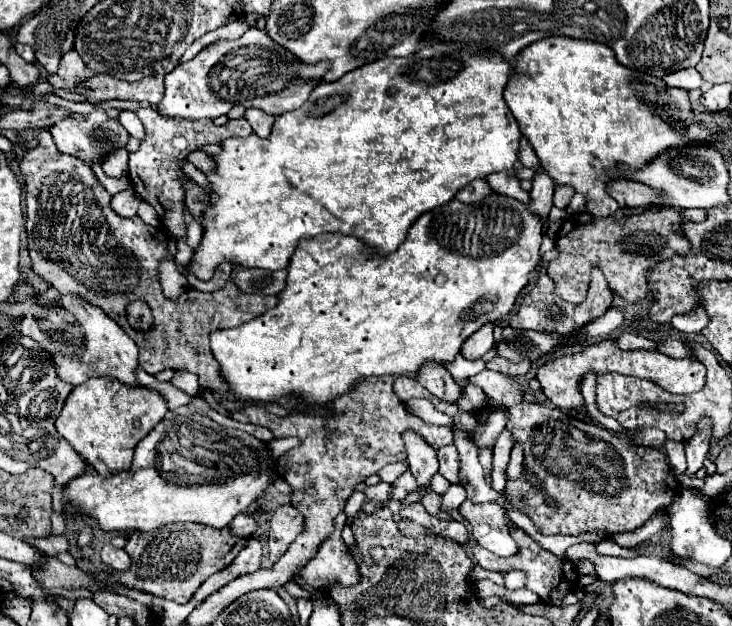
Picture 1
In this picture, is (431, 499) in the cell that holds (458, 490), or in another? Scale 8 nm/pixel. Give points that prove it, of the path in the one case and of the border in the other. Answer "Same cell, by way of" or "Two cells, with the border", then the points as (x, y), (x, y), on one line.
Two cells, with the border (443, 496), (442, 510), (448, 512), (452, 516), (452, 518), (454, 518), (454, 521)

